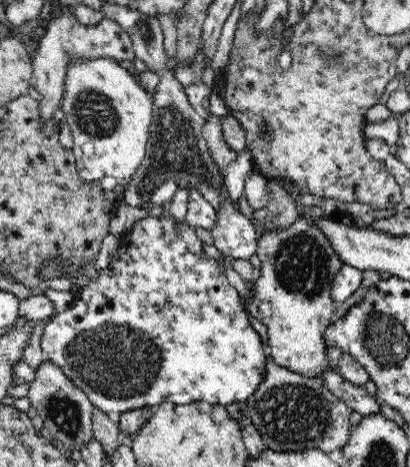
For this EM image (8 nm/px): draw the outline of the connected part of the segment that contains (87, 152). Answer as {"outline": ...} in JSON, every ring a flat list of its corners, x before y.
{"outline":[[110,58,91,61,76,61,68,67,66,92,61,108,66,113,64,121,70,125,74,136,73,156,79,177,82,180,96,180,110,176,117,180,132,178,145,159,146,145,153,121,153,95,147,91,137,73,129,67]]}

